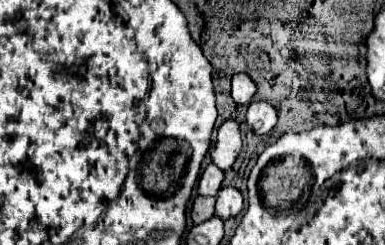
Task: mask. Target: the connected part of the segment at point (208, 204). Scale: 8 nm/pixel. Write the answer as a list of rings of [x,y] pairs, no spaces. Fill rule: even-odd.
[[[196,197],[190,209],[190,217],[194,223],[202,223],[208,221],[210,217],[214,217],[214,197]]]

